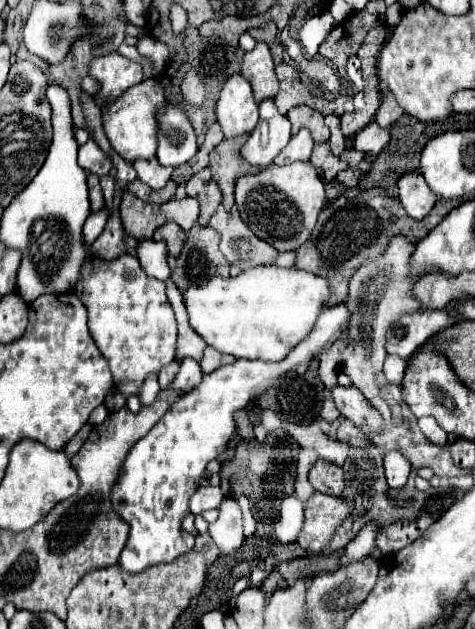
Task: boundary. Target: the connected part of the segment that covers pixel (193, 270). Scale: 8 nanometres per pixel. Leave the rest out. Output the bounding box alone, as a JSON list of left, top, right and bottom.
[169,225,229,295]

